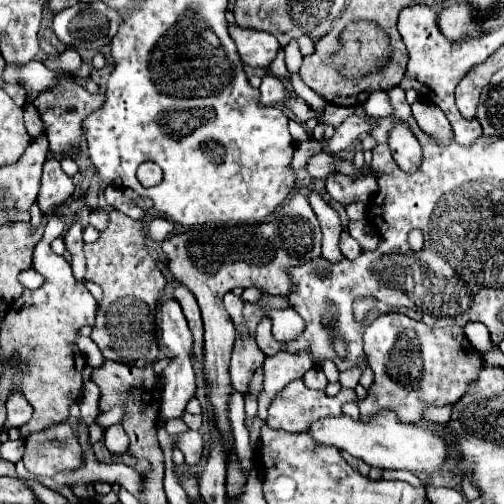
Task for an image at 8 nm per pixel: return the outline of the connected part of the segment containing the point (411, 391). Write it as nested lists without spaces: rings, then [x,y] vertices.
[[[391,313],[381,315],[371,325],[367,325],[363,341],[369,367],[375,373],[373,387],[369,387],[367,397],[359,401],[359,409],[361,415],[365,415],[365,419],[377,413],[379,409],[393,409],[401,421],[419,423],[423,421],[425,407],[429,405],[443,407],[457,403],[467,393],[467,389],[477,381],[479,371],[483,369],[483,359],[465,337],[463,327],[427,327],[423,321],[415,321],[401,313]]]

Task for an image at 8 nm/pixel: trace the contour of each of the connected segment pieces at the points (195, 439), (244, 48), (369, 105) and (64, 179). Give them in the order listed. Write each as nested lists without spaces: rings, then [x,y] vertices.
[[[187,431],[181,437],[177,437],[177,447],[185,455],[185,463],[189,467],[195,467],[203,461],[203,439],[197,431]]]
[[[229,27],[231,37],[237,43],[237,51],[243,59],[243,63],[251,67],[269,67],[269,63],[275,59],[279,43],[273,35],[265,31],[251,31],[241,27]]]
[[[375,91],[367,103],[363,103],[363,109],[369,117],[375,117],[375,119],[381,119],[381,117],[389,117],[393,113],[393,107],[391,107],[391,101],[389,101],[389,95],[387,91]]]
[[[49,159],[43,167],[41,189],[39,189],[39,197],[37,197],[37,205],[39,205],[41,213],[61,207],[73,195],[73,191],[75,191],[73,181],[63,173],[59,161]]]

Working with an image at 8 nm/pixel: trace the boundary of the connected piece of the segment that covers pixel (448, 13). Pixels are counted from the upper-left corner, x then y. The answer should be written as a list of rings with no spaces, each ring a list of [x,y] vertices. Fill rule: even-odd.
[[[457,3],[457,5],[443,9],[437,15],[437,23],[439,23],[439,29],[443,29],[443,35],[449,39],[479,35],[479,29],[473,27],[475,19],[473,19],[471,7],[467,7],[467,3]]]

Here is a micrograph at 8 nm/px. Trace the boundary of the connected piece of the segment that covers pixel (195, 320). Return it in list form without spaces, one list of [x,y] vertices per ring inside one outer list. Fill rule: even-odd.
[[[179,285],[175,289],[175,299],[179,301],[187,321],[189,321],[189,327],[193,331],[193,337],[195,337],[195,343],[193,343],[193,351],[203,357],[203,323],[201,323],[201,311],[199,311],[199,305],[197,305],[197,299],[191,295],[191,291],[187,291],[187,287]]]

